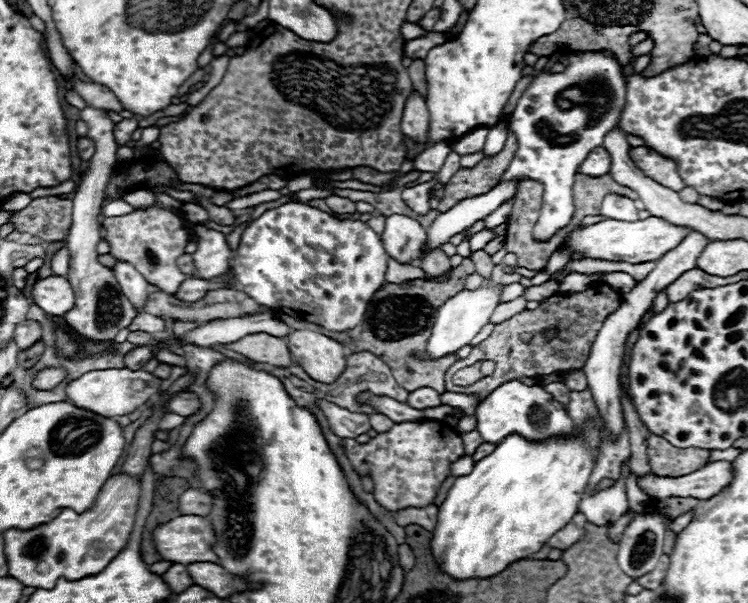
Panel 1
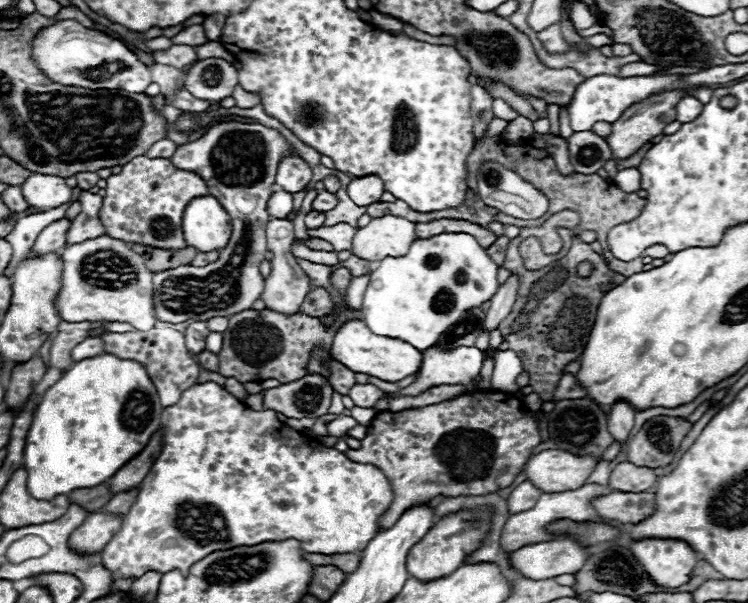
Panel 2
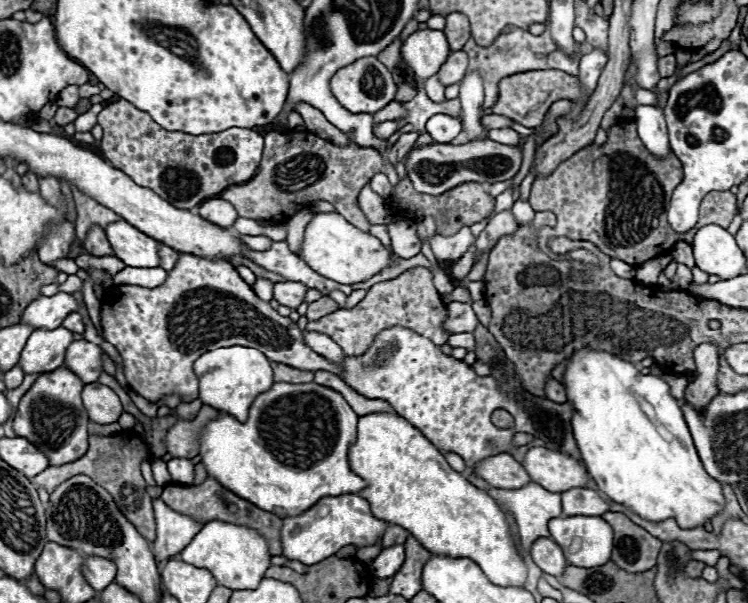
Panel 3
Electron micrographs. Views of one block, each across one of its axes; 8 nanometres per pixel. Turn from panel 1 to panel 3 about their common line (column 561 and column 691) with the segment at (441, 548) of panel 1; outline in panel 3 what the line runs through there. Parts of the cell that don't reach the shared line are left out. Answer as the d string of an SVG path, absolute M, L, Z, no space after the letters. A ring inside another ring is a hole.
M590 348L574 352L564 374L568 400L574 404L574 438L582 452L582 462L586 464L598 490L610 500L624 504L630 512L636 512L644 520L660 522L674 518L680 528L706 526L724 510L726 500L722 494L722 484L704 470L692 444L680 404L670 396L664 378L664 373L659 376L640 374L638 366L608 352Z

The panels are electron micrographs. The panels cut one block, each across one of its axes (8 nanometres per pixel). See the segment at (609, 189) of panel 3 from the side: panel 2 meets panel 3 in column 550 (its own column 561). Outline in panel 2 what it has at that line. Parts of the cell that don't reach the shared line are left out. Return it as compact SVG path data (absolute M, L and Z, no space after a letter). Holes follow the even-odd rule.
M492 118L488 128L486 128L486 134L484 138L476 144L472 156L468 158L468 166L470 170L476 170L480 168L480 164L484 164L486 160L490 162L500 162L504 164L504 168L508 170L514 170L518 176L522 176L524 180L528 180L530 184L534 184L544 196L550 198L550 208L548 208L548 214L546 216L552 216L556 212L562 212L562 210L572 210L572 212L578 212L580 216L580 224L574 228L574 230L566 230L562 228L560 232L564 234L564 244L570 244L572 242L572 236L578 236L584 228L588 230L594 230L598 234L598 240L604 248L604 256L606 260L610 262L610 268L622 276L632 276L636 272L642 270L642 262L640 260L630 260L630 262L622 262L618 260L616 256L612 256L610 252L610 246L608 246L608 232L616 226L616 224L624 224L624 222L630 222L634 220L636 216L640 216L640 212L644 210L646 206L646 198L640 198L636 192L622 192L616 184L600 178L598 174L596 176L580 176L580 174L572 174L572 176L564 176L558 172L556 164L554 164L554 158L546 152L546 150L538 150L534 148L532 144L508 144L506 138L504 138L504 130L506 130L508 122L502 120L502 118Z

